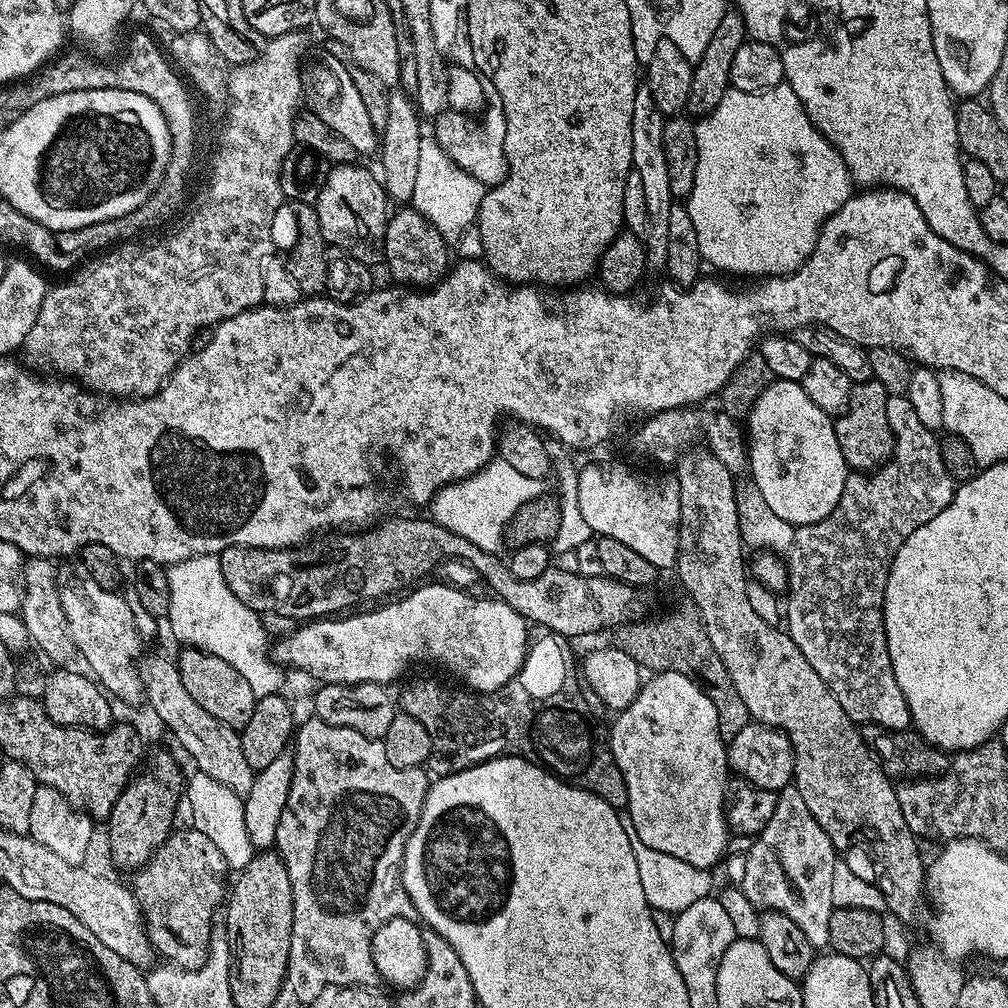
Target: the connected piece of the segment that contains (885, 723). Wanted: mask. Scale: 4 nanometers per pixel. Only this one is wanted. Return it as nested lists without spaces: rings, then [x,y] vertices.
[[[889,395],[888,417],[890,430],[896,439],[891,460],[871,474],[849,474],[842,498],[838,498],[838,506],[834,506],[831,514],[822,522],[802,524],[796,528],[794,542],[786,553],[786,631],[794,646],[802,650],[806,662],[814,666],[818,678],[830,686],[830,694],[838,698],[838,706],[846,710],[857,726],[873,724],[903,732],[912,724],[912,715],[890,662],[884,629],[884,591],[902,542],[906,542],[918,526],[926,526],[930,518],[942,514],[942,510],[950,506],[957,485],[943,466],[937,433],[922,426],[907,395]]]

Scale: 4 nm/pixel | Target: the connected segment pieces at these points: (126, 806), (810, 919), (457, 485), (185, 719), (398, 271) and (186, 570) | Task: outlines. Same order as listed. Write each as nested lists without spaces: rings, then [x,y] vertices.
[[[156,752],[151,756],[152,753],[124,787],[106,821],[108,852],[120,868],[139,870],[151,860],[172,835],[176,807],[181,806],[185,795],[186,772],[180,769],[179,762],[168,752]]]
[[[794,786],[781,788],[774,806],[774,818],[751,841],[744,860],[744,877],[738,886],[758,910],[781,912],[798,925],[810,938],[813,948],[828,948],[830,914],[834,907],[830,882],[834,882],[834,866],[838,853],[830,842],[830,834],[822,830],[802,802],[802,794]]]
[[[493,458],[486,467],[479,468],[465,480],[455,480],[439,488],[430,505],[430,516],[455,536],[466,538],[466,542],[474,542],[478,550],[496,554],[501,551],[499,548],[503,546],[504,540],[506,544],[506,533],[518,510],[541,495],[540,484],[537,477],[518,474],[510,462]]]
[[[145,655],[139,661],[140,677],[144,683],[144,700],[152,707],[152,712],[172,731],[172,736],[188,751],[195,767],[205,772],[222,786],[229,787],[240,797],[244,797],[252,785],[253,770],[242,754],[242,742],[237,729],[226,726],[214,718],[214,714],[206,714],[194,697],[182,683],[182,674],[178,670],[175,659],[167,660],[164,656]]]
[[[400,206],[395,209],[388,217],[388,225],[384,231],[384,258],[383,263],[388,264],[388,272],[393,276],[395,283],[400,286],[431,286],[439,280],[444,279],[450,271],[448,264],[449,241],[445,240],[422,214],[418,214],[416,209],[411,206]]]
[[[192,556],[168,568],[170,582],[170,610],[166,623],[184,646],[203,648],[205,652],[230,662],[246,682],[256,697],[275,696],[281,691],[284,676],[281,665],[270,655],[270,635],[263,628],[260,613],[256,612],[222,578],[220,557]]]

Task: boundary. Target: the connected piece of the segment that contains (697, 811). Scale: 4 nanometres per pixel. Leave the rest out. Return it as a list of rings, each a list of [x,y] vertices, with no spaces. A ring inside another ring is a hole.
[[[658,672],[648,679],[641,683],[640,693],[634,698],[634,702],[630,702],[630,706],[615,717],[616,725],[613,726],[612,732],[610,728],[612,757],[618,770],[622,770],[622,778],[626,782],[626,790],[628,791],[626,816],[629,816],[627,819],[630,821],[631,831],[634,833],[635,839],[639,843],[650,846],[650,850],[662,850],[662,854],[671,854],[674,858],[682,858],[682,862],[688,862],[690,866],[715,869],[715,864],[723,858],[724,851],[728,848],[728,836],[730,837],[728,823],[724,820],[724,792],[728,788],[730,769],[726,742],[721,738],[718,730],[718,710],[714,710],[714,702],[710,702],[708,695],[694,681],[686,678],[686,674]]]

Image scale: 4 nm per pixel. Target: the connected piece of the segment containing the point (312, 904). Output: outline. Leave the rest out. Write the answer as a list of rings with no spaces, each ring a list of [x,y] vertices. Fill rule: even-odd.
[[[317,718],[309,719],[301,728],[299,725],[294,732],[294,743],[290,748],[294,762],[290,796],[286,798],[286,810],[282,810],[282,818],[278,818],[274,845],[275,851],[279,853],[289,872],[290,886],[293,887],[293,930],[290,932],[286,984],[288,988],[292,987],[293,994],[304,1003],[304,1006],[311,1006],[321,994],[333,988],[363,985],[364,976],[372,976],[375,973],[374,958],[371,954],[371,940],[374,938],[375,931],[388,919],[395,918],[396,910],[400,910],[404,902],[410,902],[400,877],[400,867],[406,859],[410,834],[414,834],[414,826],[418,826],[418,818],[422,814],[422,806],[430,783],[429,773],[423,767],[395,768],[390,766],[386,758],[383,739],[372,740],[354,729],[331,725]]]

